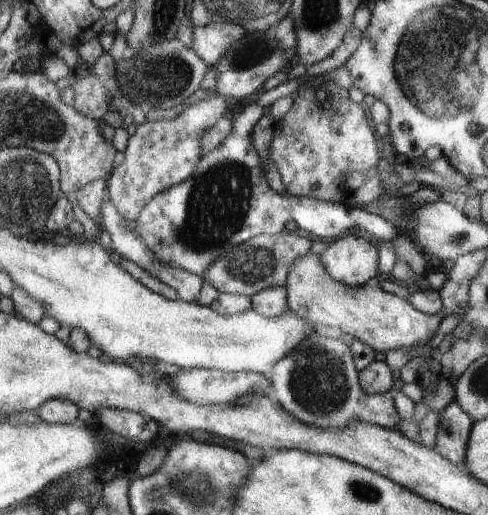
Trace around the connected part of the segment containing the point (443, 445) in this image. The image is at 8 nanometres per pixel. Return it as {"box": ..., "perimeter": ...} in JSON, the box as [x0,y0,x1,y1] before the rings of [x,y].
{"box":[432,399,472,472],"perimeter":[[[454,399],[439,410],[437,435],[432,448],[462,472],[465,447],[467,447],[472,422],[472,419],[459,409]]]}

